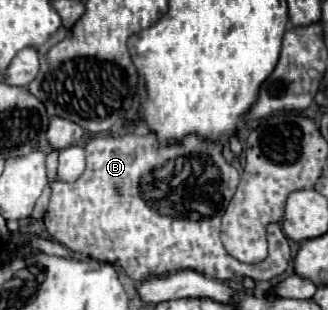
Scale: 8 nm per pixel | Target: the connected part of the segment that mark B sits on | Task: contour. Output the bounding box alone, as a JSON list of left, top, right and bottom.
[44,132,290,280]

